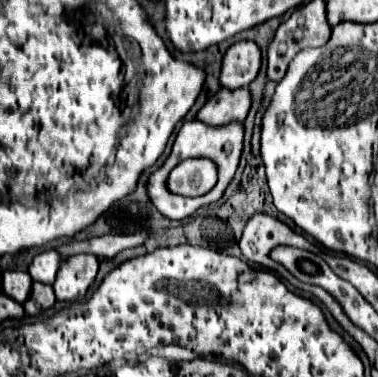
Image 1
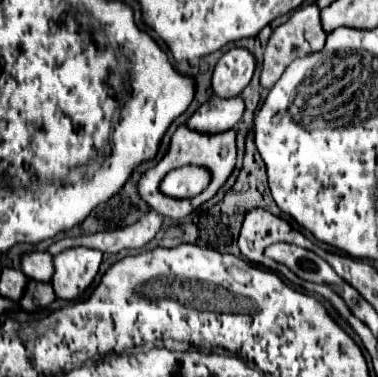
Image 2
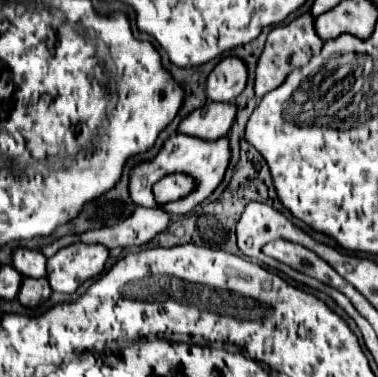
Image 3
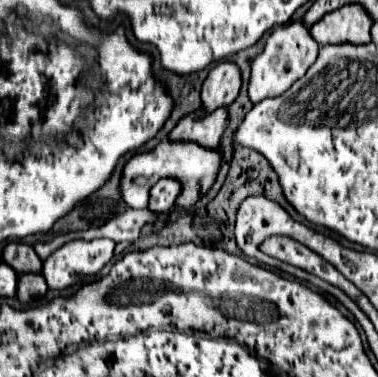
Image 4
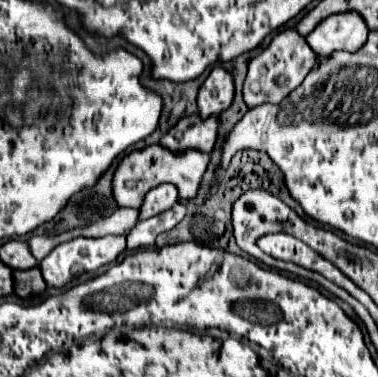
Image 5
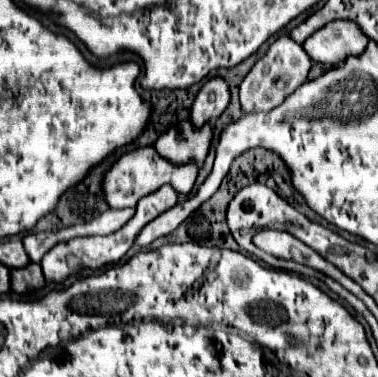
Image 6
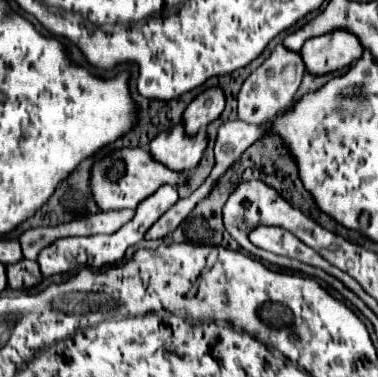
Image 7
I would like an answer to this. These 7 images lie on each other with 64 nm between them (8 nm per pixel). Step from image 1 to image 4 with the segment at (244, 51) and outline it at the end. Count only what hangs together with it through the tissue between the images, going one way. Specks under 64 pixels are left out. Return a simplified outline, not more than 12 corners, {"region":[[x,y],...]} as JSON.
{"region":[[220,62],[202,86],[208,112],[230,106],[242,88],[234,62]]}

